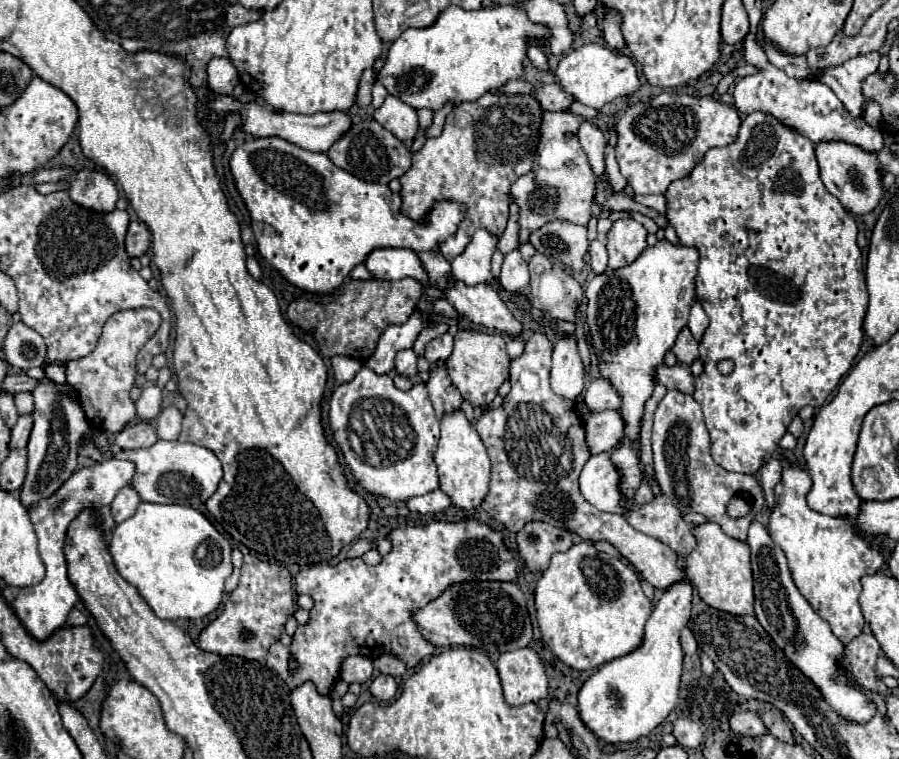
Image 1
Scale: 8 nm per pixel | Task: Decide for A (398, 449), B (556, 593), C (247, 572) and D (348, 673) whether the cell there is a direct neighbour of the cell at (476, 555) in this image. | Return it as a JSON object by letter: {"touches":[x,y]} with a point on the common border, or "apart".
{"A":"apart","B":"apart","C":{"touches":[269,649]},"D":{"touches":[351,655]}}

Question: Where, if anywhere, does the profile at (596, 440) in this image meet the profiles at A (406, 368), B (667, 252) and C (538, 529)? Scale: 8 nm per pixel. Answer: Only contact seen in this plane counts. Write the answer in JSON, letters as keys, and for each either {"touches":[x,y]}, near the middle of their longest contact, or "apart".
{"A":"apart","B":{"touches":[623,423]},"C":"apart"}

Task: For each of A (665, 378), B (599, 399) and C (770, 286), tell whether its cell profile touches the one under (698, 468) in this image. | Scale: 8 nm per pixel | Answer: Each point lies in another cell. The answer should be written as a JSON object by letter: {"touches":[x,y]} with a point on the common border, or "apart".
{"A":{"touches":[680,391]},"B":"apart","C":{"touches":[710,443]}}

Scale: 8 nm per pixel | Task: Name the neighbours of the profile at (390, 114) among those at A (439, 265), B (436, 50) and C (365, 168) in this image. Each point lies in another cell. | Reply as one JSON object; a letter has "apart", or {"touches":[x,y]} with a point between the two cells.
{"A":"apart","B":{"touches":[403,101]},"C":{"touches":[389,130]}}

